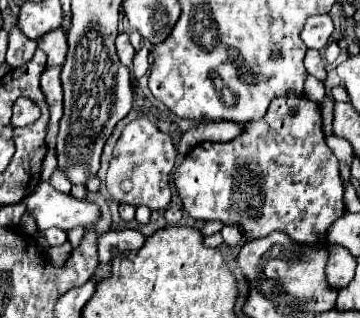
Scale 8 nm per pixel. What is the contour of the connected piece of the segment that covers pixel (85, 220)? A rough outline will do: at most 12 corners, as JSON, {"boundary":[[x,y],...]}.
{"boundary":[[40,181],[24,203],[38,229],[94,227],[98,205]]}

